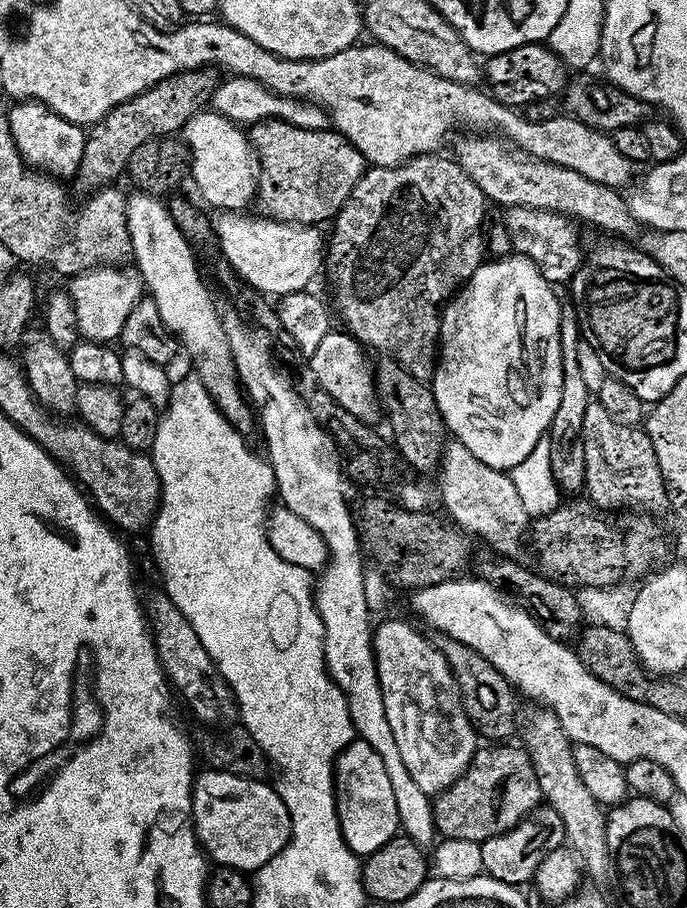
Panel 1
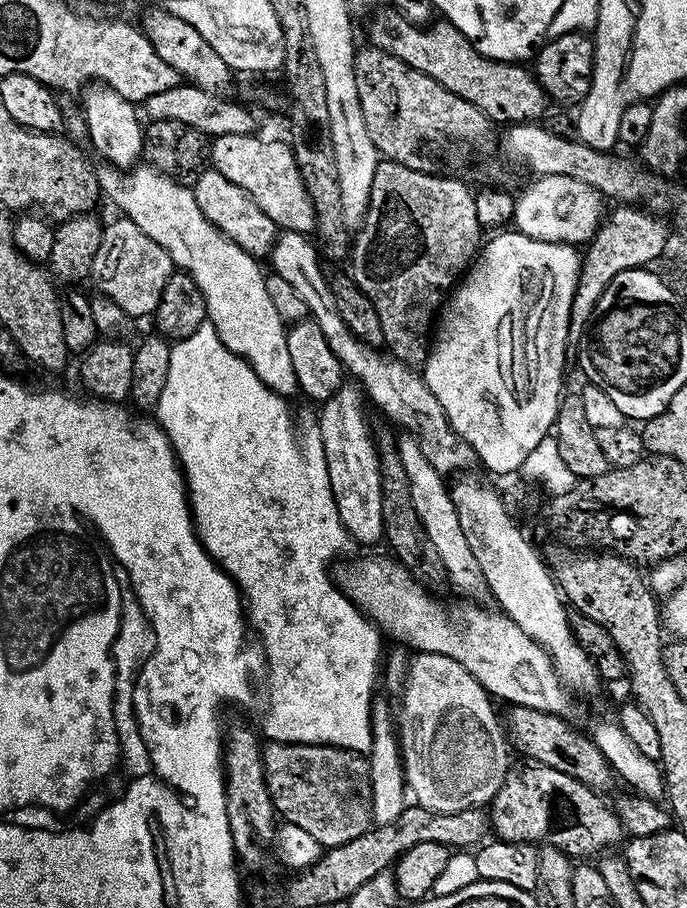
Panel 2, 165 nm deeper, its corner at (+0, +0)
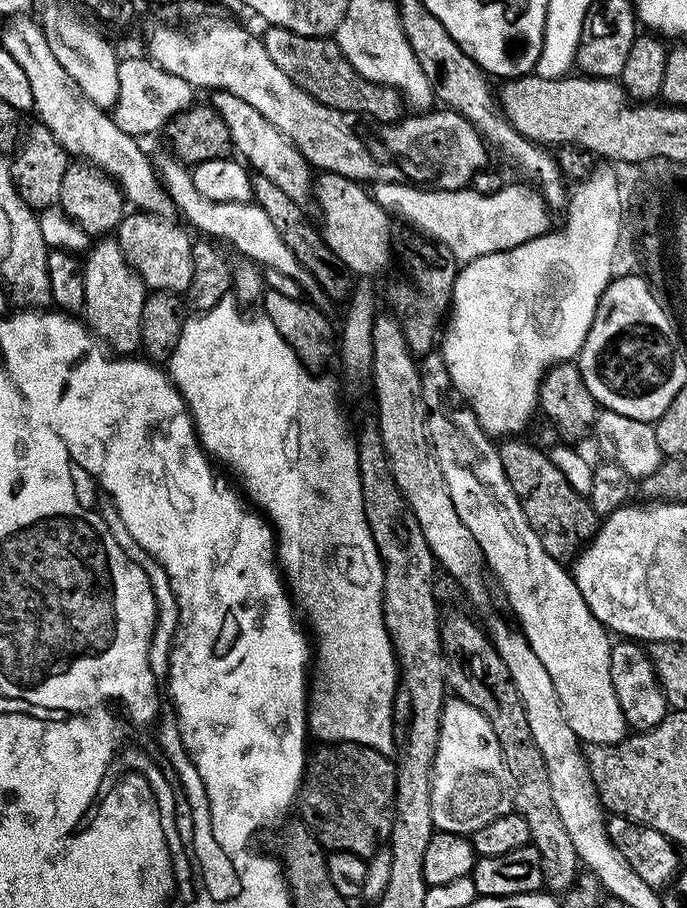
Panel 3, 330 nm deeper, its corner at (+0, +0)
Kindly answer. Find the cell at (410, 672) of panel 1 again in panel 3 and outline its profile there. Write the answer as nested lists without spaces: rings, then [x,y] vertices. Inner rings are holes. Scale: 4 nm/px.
[[[459,698],[445,699],[430,786],[434,829],[471,834],[482,830],[486,822],[494,822],[494,818],[510,811],[513,811],[512,788],[498,746],[498,734],[494,734],[482,710],[470,706],[470,702]]]

